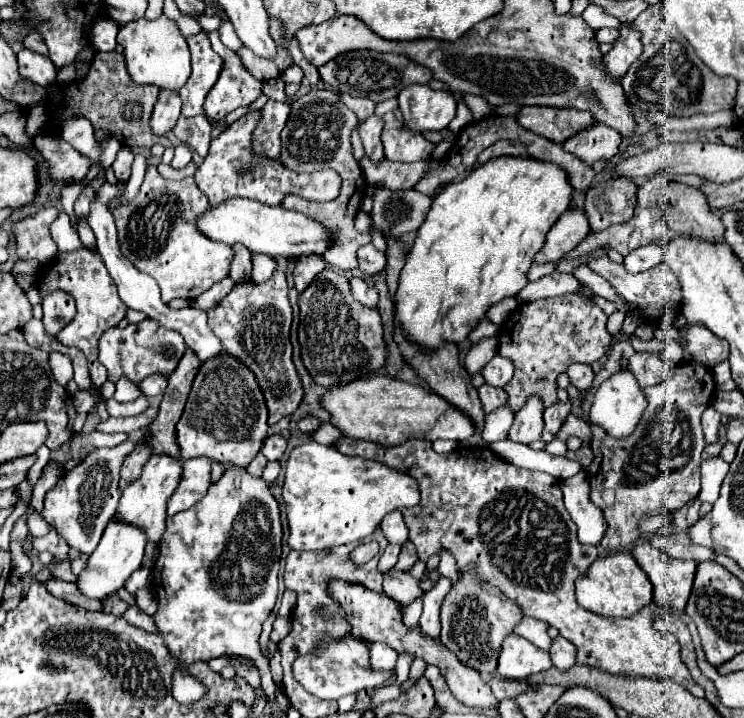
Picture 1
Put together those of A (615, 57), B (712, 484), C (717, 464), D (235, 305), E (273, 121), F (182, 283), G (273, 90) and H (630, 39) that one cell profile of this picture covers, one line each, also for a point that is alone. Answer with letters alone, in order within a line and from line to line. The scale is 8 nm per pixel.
A H
B C
D
E
F
G

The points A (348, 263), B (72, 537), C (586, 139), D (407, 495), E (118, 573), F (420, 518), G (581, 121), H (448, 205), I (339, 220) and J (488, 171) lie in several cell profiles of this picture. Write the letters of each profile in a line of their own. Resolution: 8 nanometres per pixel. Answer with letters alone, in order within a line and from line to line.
A I
B
C
D
E
F
G
H J

